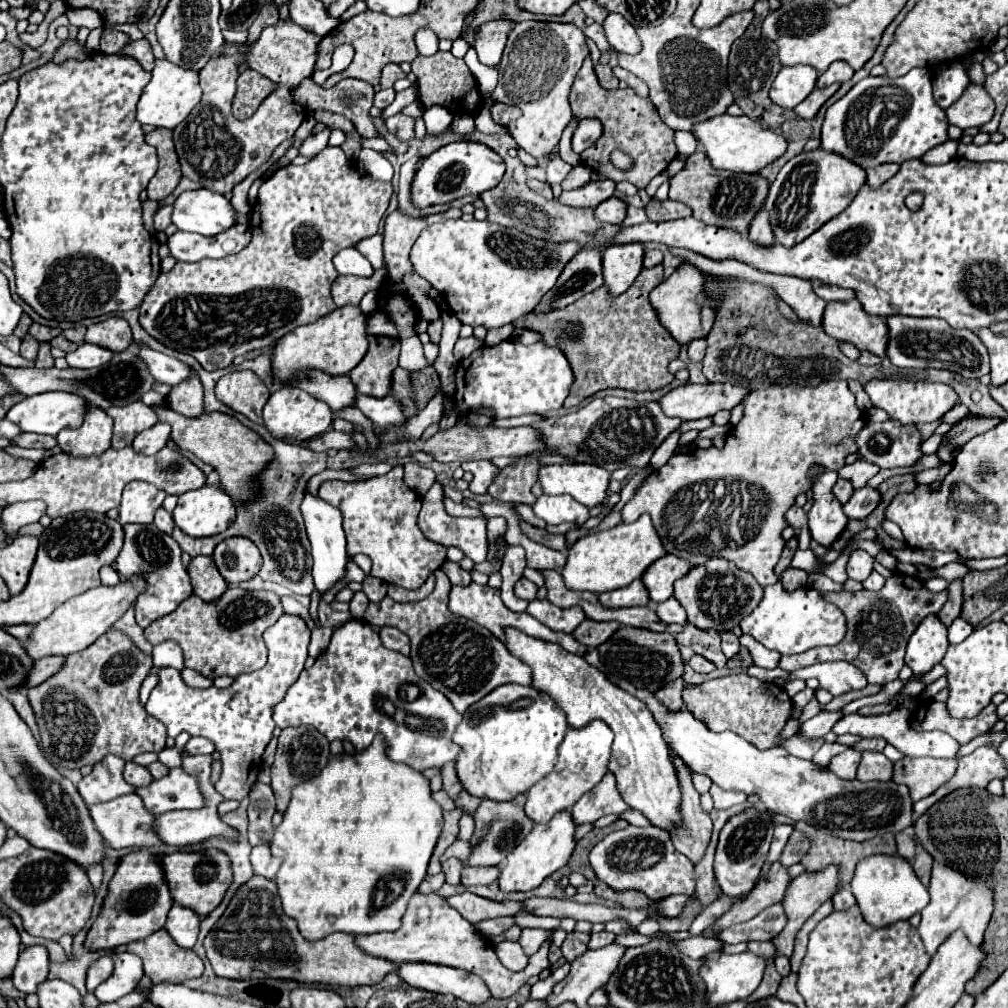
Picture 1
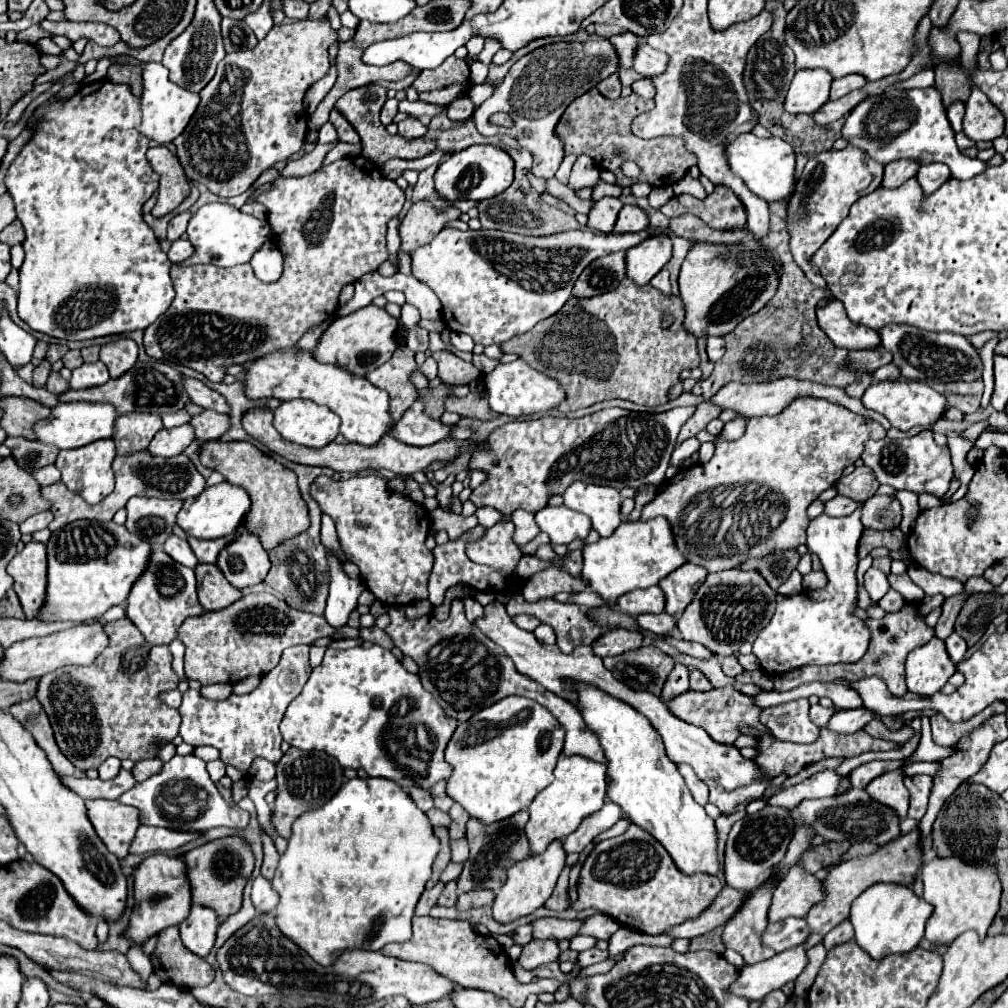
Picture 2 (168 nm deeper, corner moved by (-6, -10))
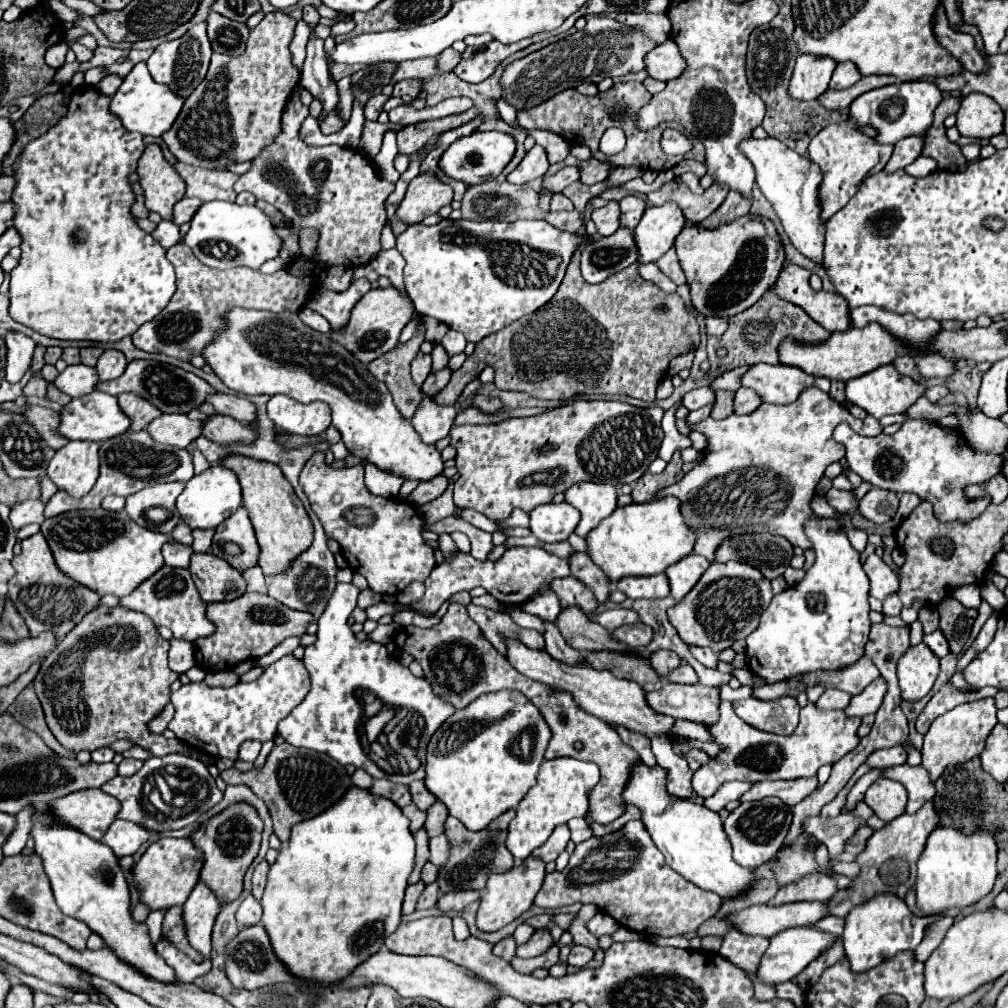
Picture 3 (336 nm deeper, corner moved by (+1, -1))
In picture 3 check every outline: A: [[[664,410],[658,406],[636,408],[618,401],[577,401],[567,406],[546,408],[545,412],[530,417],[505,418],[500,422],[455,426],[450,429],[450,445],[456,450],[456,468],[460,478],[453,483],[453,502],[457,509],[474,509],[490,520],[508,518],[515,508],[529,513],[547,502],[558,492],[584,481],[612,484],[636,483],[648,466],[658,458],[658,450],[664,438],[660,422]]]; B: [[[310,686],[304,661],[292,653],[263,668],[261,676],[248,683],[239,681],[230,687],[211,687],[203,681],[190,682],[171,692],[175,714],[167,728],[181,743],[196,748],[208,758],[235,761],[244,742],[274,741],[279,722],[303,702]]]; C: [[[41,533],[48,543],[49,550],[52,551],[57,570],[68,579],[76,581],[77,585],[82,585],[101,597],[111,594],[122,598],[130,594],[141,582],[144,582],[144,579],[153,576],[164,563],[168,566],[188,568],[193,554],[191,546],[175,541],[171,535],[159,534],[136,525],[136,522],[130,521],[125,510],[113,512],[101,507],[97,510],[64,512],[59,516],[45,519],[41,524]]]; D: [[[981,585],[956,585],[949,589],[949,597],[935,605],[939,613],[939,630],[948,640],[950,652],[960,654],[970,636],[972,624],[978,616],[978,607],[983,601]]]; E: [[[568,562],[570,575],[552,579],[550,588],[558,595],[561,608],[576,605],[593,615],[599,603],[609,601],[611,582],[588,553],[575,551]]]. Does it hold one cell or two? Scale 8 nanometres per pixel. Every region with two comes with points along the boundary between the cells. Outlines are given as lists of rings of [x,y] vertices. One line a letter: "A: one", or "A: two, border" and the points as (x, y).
A: one
B: one
C: two, border (172, 538), (160, 549), (164, 562)
D: two, border (949, 597), (951, 596), (964, 605), (976, 609)
E: two, border (570, 575), (582, 581), (593, 593), (598, 603)

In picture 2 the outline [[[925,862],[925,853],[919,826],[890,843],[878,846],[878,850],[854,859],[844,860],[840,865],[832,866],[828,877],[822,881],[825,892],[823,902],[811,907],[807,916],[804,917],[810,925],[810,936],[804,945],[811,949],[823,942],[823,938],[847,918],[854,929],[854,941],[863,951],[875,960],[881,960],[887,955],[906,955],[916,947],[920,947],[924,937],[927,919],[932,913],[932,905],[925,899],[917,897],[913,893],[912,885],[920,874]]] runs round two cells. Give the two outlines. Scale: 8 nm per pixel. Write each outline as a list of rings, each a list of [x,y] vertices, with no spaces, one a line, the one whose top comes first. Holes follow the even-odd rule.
[[[919,826],[900,837],[893,839],[890,843],[878,846],[878,850],[854,859],[844,860],[840,865],[832,866],[828,877],[822,881],[825,892],[823,902],[811,907],[807,916],[804,917],[810,925],[810,936],[804,945],[811,949],[823,942],[823,938],[837,927],[842,921],[850,917],[850,908],[853,901],[859,897],[868,887],[876,883],[893,883],[912,887],[916,877],[920,874],[925,862],[925,853]]]
[[[876,883],[868,887],[853,901],[850,923],[854,929],[854,941],[875,960],[887,955],[906,955],[920,947],[932,905],[917,897],[912,887],[893,883]]]

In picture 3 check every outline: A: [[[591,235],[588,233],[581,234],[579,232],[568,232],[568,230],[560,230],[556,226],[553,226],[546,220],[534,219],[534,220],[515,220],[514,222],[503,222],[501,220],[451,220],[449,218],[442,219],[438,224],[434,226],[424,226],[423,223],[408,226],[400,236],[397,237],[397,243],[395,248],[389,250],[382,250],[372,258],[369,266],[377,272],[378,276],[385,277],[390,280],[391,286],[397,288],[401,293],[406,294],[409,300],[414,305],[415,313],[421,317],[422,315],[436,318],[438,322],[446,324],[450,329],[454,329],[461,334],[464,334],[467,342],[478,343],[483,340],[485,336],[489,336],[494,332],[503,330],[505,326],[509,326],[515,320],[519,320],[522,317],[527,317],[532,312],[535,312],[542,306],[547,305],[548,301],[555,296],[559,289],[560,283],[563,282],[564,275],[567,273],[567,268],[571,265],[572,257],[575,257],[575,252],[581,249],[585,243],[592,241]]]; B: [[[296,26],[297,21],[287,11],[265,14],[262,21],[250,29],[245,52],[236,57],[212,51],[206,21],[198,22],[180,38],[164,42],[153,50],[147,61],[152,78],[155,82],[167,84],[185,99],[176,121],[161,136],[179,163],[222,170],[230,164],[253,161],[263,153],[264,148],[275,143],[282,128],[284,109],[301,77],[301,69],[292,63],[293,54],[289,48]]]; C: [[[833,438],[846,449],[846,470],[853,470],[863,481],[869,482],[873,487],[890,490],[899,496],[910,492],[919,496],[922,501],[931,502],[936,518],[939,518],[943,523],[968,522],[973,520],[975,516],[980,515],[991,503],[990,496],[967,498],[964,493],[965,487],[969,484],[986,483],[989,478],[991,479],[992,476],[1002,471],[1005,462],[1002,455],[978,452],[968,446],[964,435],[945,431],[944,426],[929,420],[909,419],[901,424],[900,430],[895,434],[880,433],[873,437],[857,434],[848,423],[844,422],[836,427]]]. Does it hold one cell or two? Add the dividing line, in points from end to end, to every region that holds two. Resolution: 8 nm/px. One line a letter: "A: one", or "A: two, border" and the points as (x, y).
A: two, border (396, 247), (404, 260), (402, 280), (405, 293)
B: two, border (213, 52), (210, 55), (209, 64), (203, 78), (185, 99)
C: one

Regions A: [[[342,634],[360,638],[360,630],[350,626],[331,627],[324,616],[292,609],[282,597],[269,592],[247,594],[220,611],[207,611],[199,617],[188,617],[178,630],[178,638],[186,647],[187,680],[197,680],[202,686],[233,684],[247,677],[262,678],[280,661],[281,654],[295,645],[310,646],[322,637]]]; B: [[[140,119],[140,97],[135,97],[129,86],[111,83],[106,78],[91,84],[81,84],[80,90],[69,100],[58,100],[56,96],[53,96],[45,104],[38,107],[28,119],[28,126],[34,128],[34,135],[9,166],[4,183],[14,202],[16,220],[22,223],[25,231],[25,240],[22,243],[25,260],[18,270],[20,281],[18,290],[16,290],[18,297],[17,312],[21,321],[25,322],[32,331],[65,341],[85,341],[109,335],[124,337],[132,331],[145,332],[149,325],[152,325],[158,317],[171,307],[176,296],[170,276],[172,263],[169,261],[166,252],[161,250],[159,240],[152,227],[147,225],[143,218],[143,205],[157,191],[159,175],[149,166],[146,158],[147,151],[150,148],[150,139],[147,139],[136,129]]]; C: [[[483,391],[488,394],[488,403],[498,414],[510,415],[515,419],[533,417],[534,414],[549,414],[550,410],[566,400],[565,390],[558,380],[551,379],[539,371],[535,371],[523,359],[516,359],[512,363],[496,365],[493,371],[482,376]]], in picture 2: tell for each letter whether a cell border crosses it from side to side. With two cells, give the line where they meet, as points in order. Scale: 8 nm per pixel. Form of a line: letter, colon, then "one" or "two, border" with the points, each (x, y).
A: one
B: one
C: one

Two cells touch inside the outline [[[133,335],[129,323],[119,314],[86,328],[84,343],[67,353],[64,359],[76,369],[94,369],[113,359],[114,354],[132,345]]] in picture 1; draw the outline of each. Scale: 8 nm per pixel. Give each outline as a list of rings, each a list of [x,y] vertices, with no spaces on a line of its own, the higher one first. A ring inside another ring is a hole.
[[[119,314],[111,315],[105,321],[93,323],[86,328],[84,336],[84,342],[109,348],[114,354],[127,350],[133,340],[129,323]]]
[[[84,342],[66,355],[64,359],[67,360],[68,366],[76,369],[94,369],[111,361],[114,351],[109,348],[101,348],[101,345]]]

